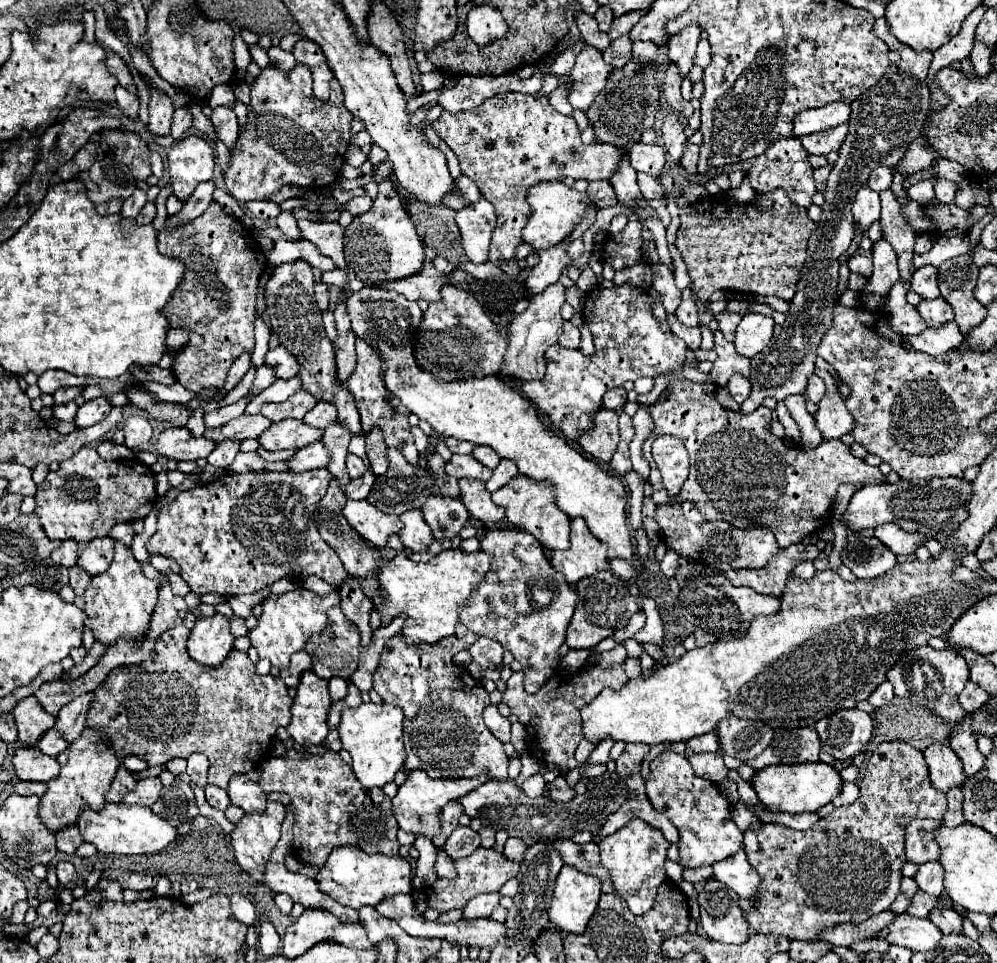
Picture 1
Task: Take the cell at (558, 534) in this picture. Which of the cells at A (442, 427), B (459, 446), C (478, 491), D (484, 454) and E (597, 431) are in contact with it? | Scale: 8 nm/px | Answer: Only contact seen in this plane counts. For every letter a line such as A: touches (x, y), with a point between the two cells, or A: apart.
A: touches (554, 491)
B: apart
C: touches (498, 505)
D: apart
E: apart

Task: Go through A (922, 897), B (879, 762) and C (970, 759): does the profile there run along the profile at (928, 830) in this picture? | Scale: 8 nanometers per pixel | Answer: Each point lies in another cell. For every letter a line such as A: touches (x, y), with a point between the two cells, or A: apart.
A: apart
B: touches (906, 828)
C: apart

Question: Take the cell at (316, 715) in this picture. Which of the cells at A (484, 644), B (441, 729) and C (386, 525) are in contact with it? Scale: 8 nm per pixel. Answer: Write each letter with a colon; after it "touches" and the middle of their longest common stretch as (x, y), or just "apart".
A: apart
B: apart
C: apart

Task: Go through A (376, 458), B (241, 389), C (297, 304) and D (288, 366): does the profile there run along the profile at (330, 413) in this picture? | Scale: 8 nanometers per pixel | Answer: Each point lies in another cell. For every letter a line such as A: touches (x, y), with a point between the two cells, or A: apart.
A: apart
B: apart
C: touches (334, 405)
D: apart

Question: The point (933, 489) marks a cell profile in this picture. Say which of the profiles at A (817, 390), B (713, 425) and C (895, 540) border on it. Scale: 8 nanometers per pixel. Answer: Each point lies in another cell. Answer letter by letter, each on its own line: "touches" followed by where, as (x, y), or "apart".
A: apart
B: touches (873, 484)
C: touches (902, 529)

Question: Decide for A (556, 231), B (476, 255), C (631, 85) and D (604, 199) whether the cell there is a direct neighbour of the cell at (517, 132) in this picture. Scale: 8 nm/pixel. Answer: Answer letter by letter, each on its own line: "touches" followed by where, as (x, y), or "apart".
A: touches (530, 204)
B: touches (495, 224)
C: touches (609, 143)
D: touches (598, 179)

